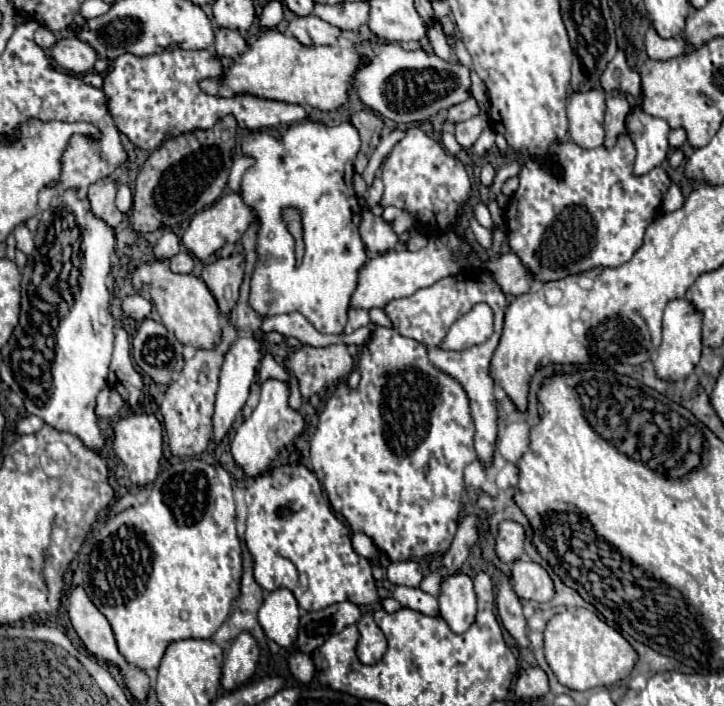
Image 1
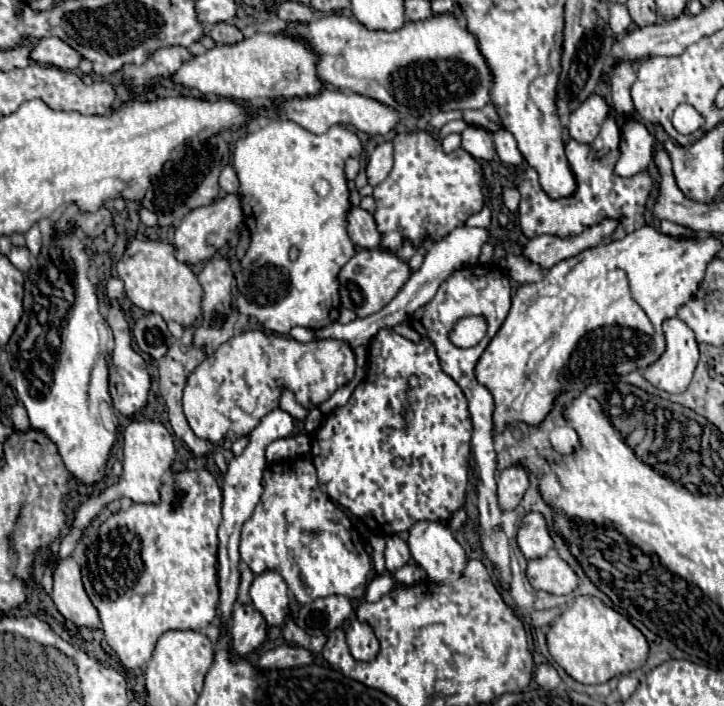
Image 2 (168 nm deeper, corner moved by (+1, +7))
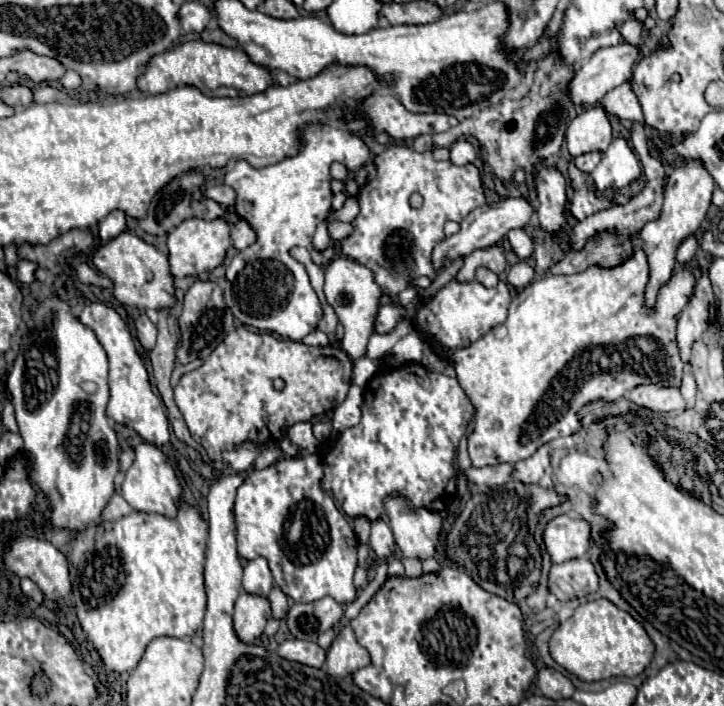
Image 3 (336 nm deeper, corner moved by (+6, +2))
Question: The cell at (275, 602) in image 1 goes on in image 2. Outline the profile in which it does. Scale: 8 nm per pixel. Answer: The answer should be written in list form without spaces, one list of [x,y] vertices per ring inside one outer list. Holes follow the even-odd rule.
[[[268,569],[266,573],[254,575],[254,581],[250,585],[250,597],[254,607],[268,621],[268,625],[282,627],[288,615],[288,587],[280,573]]]

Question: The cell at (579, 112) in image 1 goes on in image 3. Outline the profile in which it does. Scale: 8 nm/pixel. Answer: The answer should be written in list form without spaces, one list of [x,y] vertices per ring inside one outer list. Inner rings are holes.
[[[593,106],[581,112],[575,120],[571,120],[567,134],[567,146],[571,156],[581,156],[585,152],[605,152],[611,138],[611,124],[603,108]]]

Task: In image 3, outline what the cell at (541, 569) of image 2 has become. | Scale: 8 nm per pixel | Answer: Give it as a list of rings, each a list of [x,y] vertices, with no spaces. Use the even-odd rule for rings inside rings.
[[[573,558],[563,564],[553,564],[547,578],[547,588],[559,600],[583,598],[597,592],[599,580],[589,558]]]

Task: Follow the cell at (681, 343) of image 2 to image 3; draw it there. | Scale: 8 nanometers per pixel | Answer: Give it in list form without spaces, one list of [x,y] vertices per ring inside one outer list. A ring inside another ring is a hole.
[[[655,382],[655,384],[643,384],[629,392],[629,398],[647,408],[661,414],[673,414],[671,410],[683,410],[685,400],[681,396],[681,390],[677,386],[671,386],[669,382]]]

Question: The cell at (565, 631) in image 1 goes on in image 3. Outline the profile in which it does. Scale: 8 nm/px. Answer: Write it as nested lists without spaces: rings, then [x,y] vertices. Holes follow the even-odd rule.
[[[599,598],[581,604],[569,620],[559,624],[549,640],[549,652],[559,666],[575,674],[579,680],[597,682],[611,676],[633,678],[641,674],[653,658],[655,646],[631,614],[619,610],[609,600]]]

